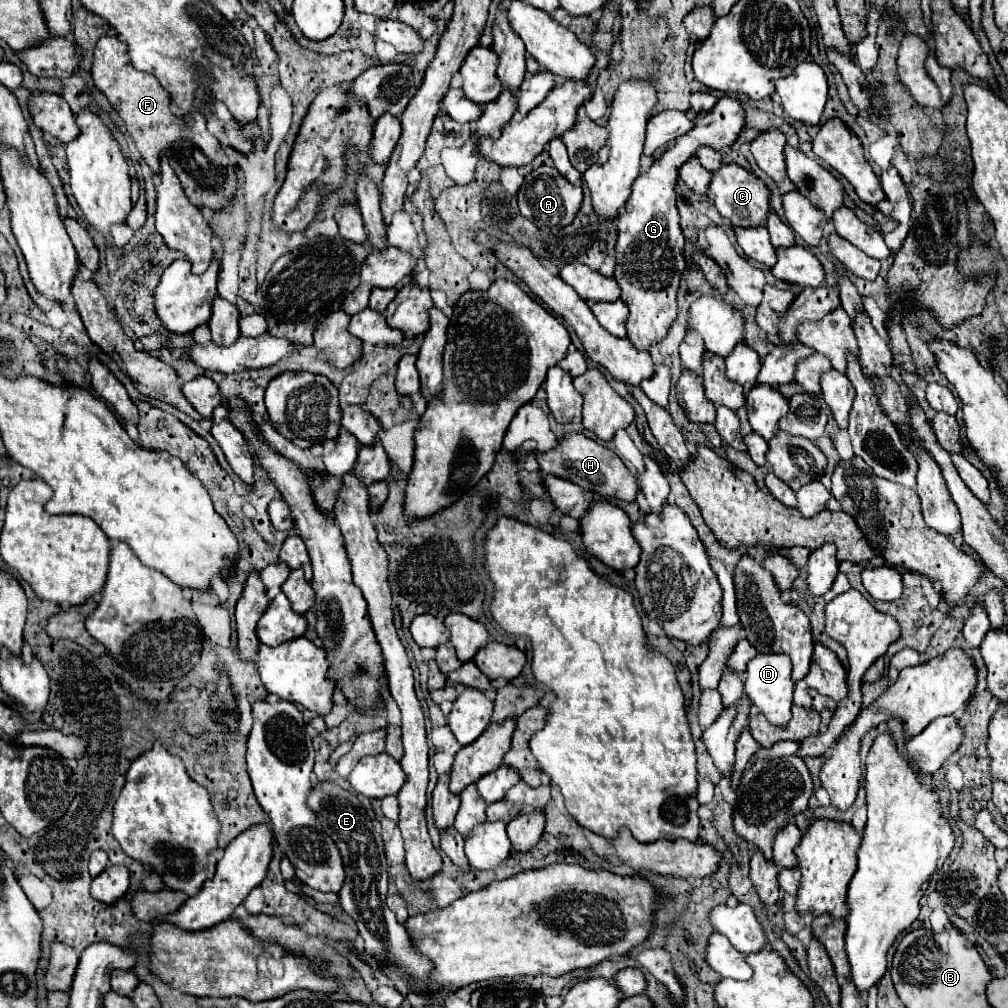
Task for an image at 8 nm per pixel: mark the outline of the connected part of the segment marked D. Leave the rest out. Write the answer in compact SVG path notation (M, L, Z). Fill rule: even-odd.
M757 654L745 670L745 692L751 702L759 708L759 712L771 724L785 724L791 720L793 706L793 680L791 680L791 660L787 654Z

